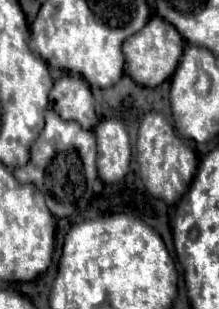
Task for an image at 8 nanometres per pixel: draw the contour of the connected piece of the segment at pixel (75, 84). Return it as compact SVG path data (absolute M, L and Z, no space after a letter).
M62 76L54 82L50 92L50 108L60 114L62 120L78 122L82 128L92 130L96 126L94 96L90 86L80 76Z

